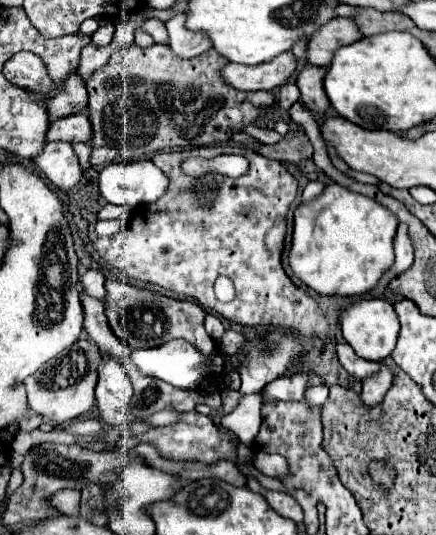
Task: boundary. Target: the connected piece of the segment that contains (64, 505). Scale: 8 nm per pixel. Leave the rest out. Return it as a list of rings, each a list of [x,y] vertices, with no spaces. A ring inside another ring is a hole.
[[[61,490],[53,497],[52,506],[58,508],[62,514],[67,516],[79,517],[80,515],[80,491]]]

